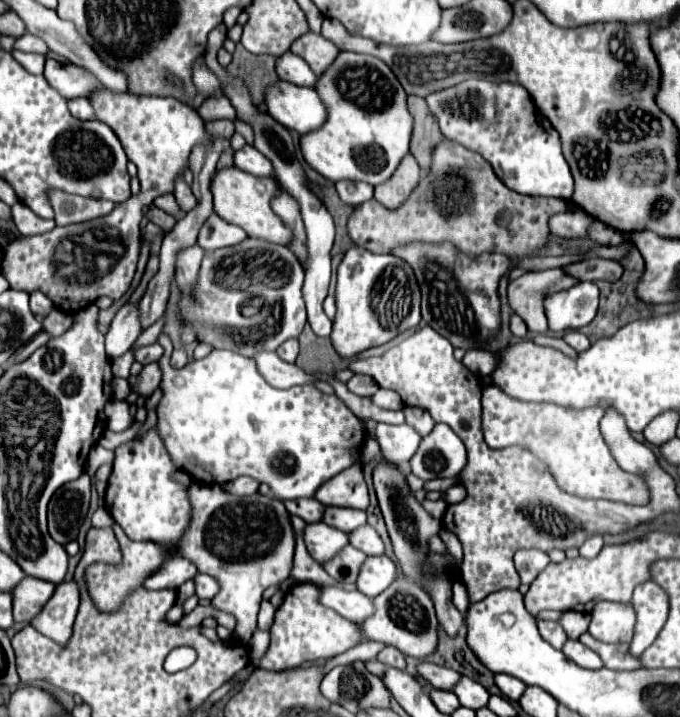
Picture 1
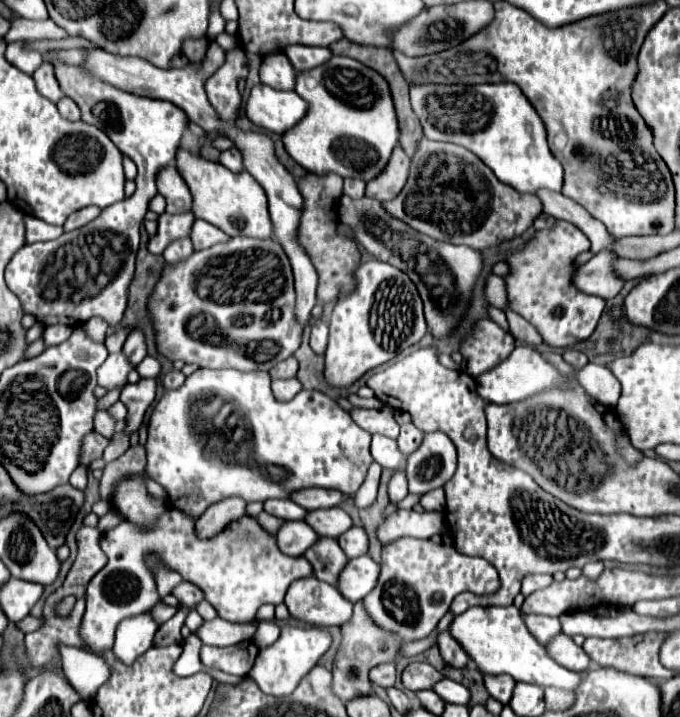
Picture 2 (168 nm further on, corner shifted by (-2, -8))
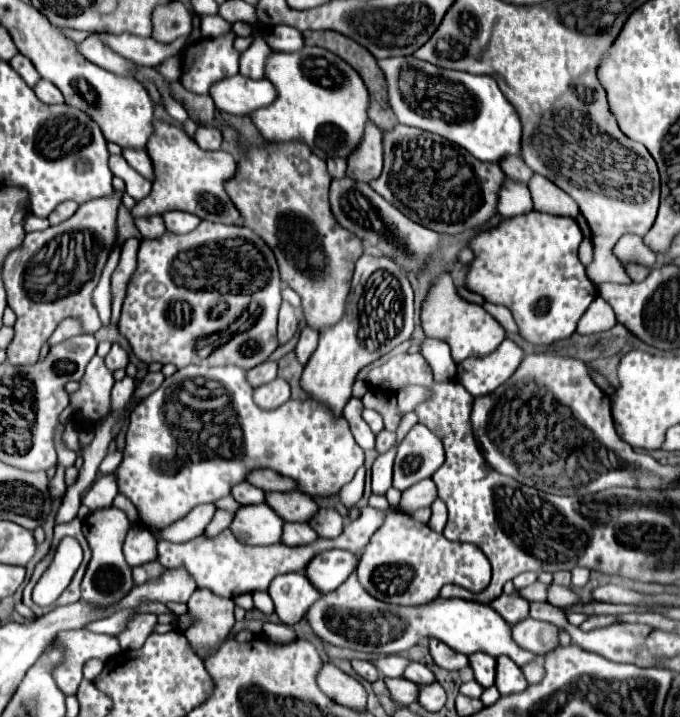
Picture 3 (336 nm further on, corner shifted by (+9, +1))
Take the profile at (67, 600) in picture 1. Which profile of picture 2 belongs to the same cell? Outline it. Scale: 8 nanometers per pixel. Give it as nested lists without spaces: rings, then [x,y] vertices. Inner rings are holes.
[[[29,615],[27,619],[21,619],[21,621],[17,623],[17,627],[19,627],[23,633],[37,631],[37,629],[41,629],[41,625],[43,625],[43,617],[33,617],[33,615]]]

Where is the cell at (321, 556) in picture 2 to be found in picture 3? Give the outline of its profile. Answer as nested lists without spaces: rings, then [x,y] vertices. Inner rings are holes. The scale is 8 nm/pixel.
[[[286,522],[282,528],[282,542],[286,546],[302,546],[314,542],[318,536],[316,532],[304,522]]]

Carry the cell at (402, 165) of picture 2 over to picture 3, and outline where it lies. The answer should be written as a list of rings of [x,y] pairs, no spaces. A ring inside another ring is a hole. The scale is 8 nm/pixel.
[[[368,122],[356,150],[346,158],[346,174],[358,182],[372,182],[382,170],[382,132]]]

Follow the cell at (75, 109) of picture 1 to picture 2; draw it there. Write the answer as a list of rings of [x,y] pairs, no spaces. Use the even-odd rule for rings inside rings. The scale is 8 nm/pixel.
[[[63,97],[63,99],[57,103],[57,109],[59,109],[59,113],[61,113],[65,119],[69,119],[69,121],[79,121],[79,119],[81,119],[81,109],[79,109],[77,103],[75,103],[73,99],[69,99],[69,97]]]

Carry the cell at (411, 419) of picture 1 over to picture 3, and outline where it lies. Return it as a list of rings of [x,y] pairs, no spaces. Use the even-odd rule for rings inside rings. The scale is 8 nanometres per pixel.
[[[382,430],[378,436],[376,436],[376,452],[378,454],[384,454],[388,448],[392,448],[396,442],[396,434],[394,432],[388,432],[388,430]]]

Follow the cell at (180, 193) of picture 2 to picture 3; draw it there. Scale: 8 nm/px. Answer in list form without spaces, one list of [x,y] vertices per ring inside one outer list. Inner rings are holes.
[[[122,148],[122,156],[124,156],[124,160],[136,170],[136,172],[140,172],[144,178],[148,178],[148,180],[154,180],[154,170],[152,170],[152,162],[150,162],[150,158],[148,158],[148,154],[146,154],[146,150],[144,148]]]

